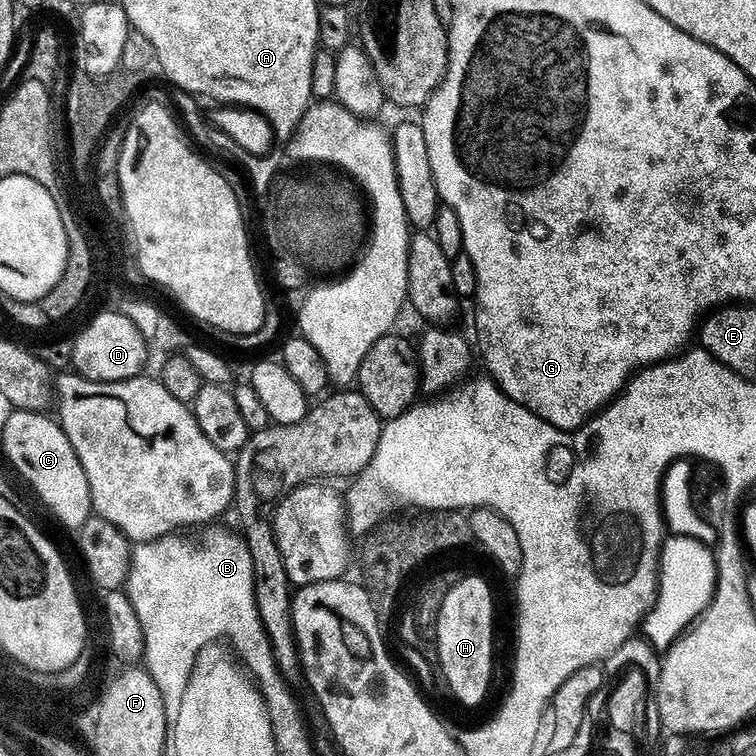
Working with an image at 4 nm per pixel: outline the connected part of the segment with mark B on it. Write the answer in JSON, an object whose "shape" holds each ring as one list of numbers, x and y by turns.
{"shape":[[212,526,205,531,209,532,201,538,200,544,195,544,192,540,183,540,183,535,173,534,165,536,162,540,139,545,132,554,132,572,128,575,126,591,134,610,138,610,138,622,142,622,147,671,156,679,164,704,172,714,180,709,180,703,201,653,213,642,229,640,233,648,231,651,238,657,239,663,257,681,277,675,272,647,262,626,262,618,258,614,254,598,256,575,248,543,235,531,227,532,224,528,216,527,220,526]]}

